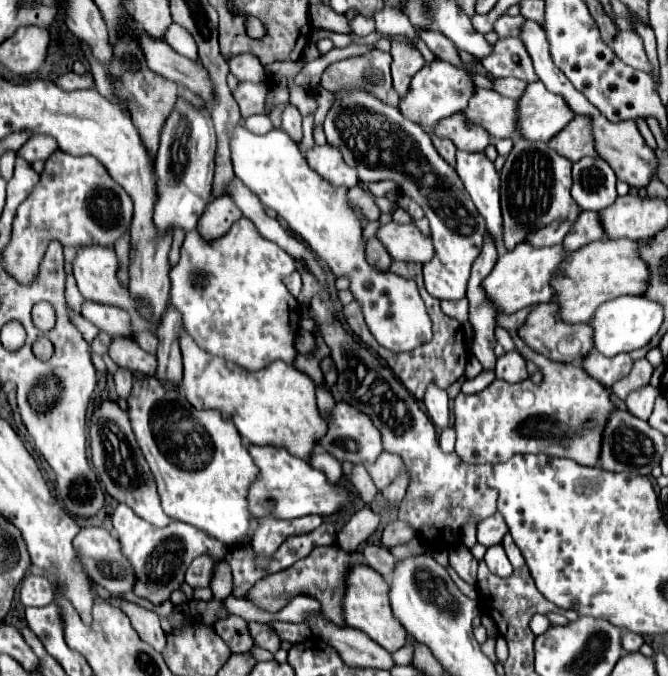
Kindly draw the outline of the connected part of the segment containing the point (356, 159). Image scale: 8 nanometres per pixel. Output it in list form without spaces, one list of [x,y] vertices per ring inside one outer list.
[[[354,89],[342,93],[342,103],[334,101],[334,105],[324,121],[324,133],[326,133],[328,143],[336,145],[342,151],[344,161],[352,169],[358,171],[358,177],[362,183],[384,181],[384,179],[398,181],[402,185],[402,193],[422,205],[426,217],[430,221],[430,231],[432,231],[432,239],[434,239],[434,247],[436,247],[434,259],[430,263],[424,263],[426,291],[436,299],[450,299],[450,301],[464,299],[468,277],[470,277],[470,267],[482,249],[486,225],[484,225],[482,215],[478,215],[478,209],[474,207],[470,195],[466,195],[466,189],[462,187],[462,181],[458,179],[458,173],[434,149],[430,135],[416,123],[402,119],[402,113],[396,107],[378,103],[378,99],[374,99],[362,91],[354,91]]]

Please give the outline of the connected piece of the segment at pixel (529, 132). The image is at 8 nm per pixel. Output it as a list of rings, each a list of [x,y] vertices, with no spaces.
[[[542,81],[530,83],[518,99],[518,133],[530,141],[550,141],[566,123],[574,119],[560,95],[546,91]]]

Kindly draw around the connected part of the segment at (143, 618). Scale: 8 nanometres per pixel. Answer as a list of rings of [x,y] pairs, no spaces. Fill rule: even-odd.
[[[110,597],[108,599],[112,607],[120,609],[122,613],[128,615],[132,627],[136,629],[136,633],[140,635],[140,639],[148,645],[152,645],[156,651],[162,651],[166,647],[166,635],[160,627],[160,619],[154,611],[148,611],[136,603],[130,603],[126,599],[120,597]]]

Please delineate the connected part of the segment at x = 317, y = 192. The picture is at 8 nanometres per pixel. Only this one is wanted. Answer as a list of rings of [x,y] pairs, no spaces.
[[[238,125],[230,149],[236,177],[260,197],[264,207],[274,209],[288,227],[310,245],[314,255],[326,263],[334,277],[346,277],[350,281],[348,289],[352,291],[354,301],[360,303],[364,321],[380,345],[392,351],[410,351],[432,339],[430,317],[414,279],[380,271],[368,263],[362,219],[350,205],[346,187],[336,187],[310,169],[298,145],[294,145],[282,129],[254,135]]]

